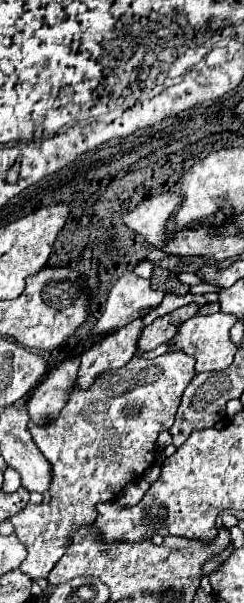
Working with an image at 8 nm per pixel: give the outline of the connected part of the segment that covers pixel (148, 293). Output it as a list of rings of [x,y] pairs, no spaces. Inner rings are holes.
[[[133,272],[121,276],[109,292],[101,318],[93,328],[95,340],[99,340],[105,330],[119,330],[131,320],[147,314],[151,308],[161,304],[163,296],[163,292],[151,288],[149,280],[139,278]]]

